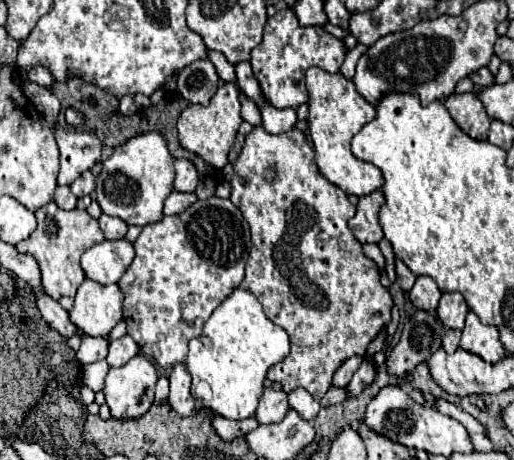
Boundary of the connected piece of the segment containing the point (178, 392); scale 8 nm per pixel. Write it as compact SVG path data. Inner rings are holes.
M178 363L176 367L172 367L170 371L170 397L168 403L172 405L172 409L180 415L180 417L188 417L194 413L196 405L194 399L190 395L190 375L184 363Z

